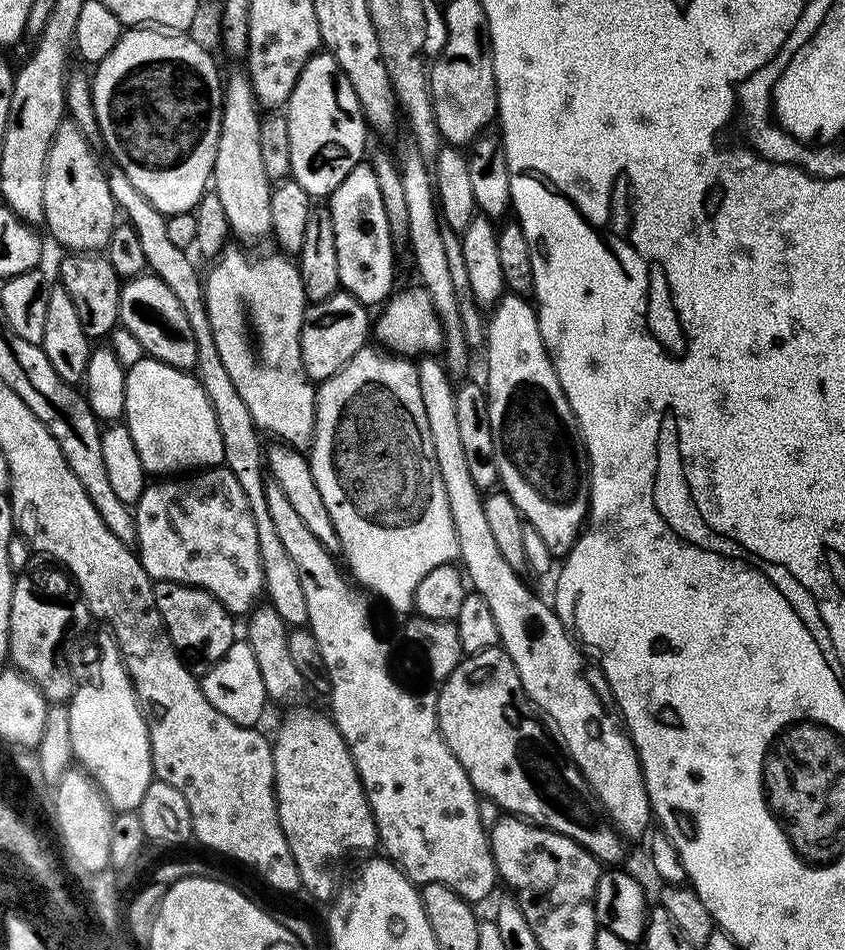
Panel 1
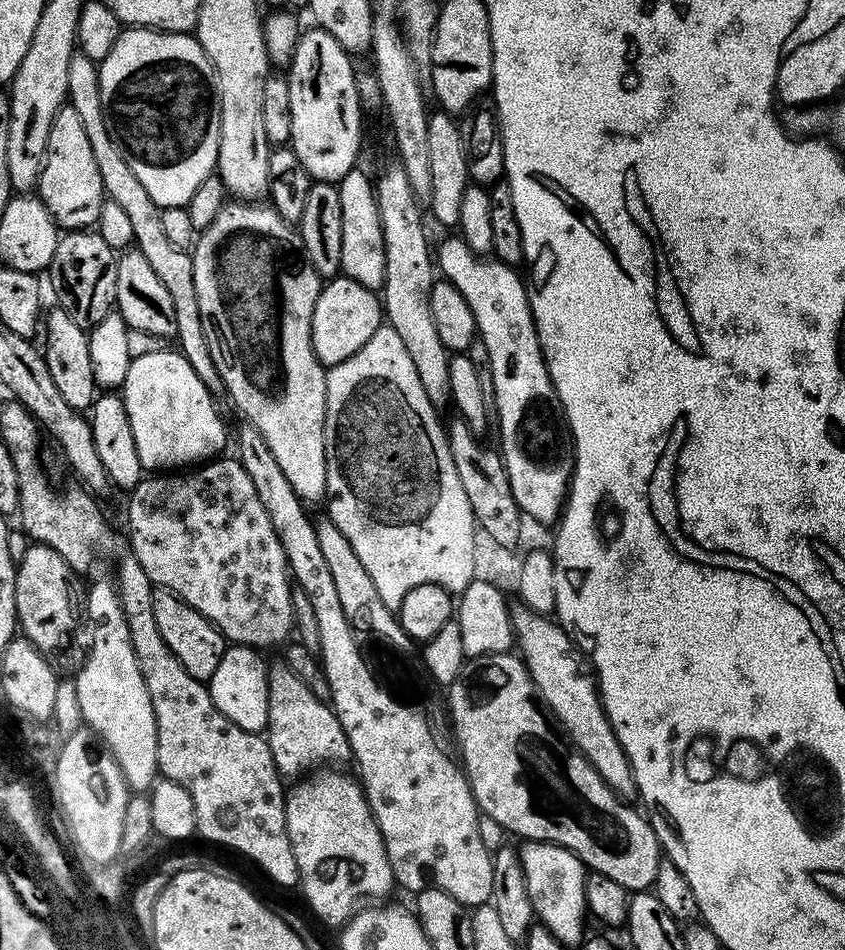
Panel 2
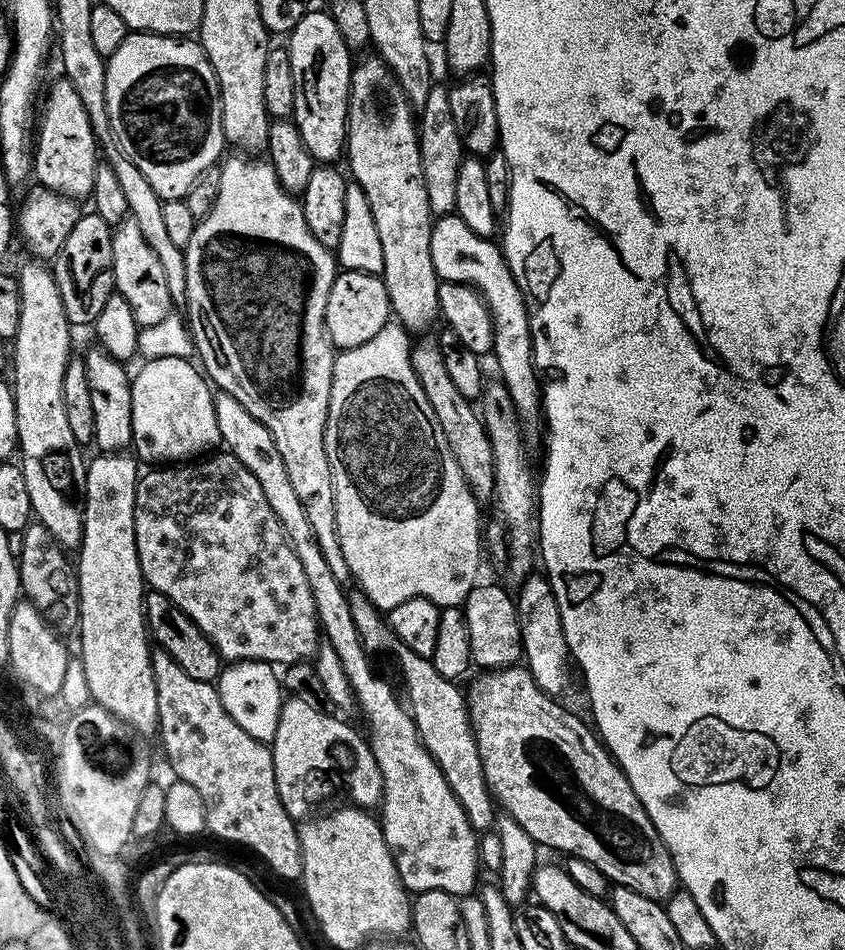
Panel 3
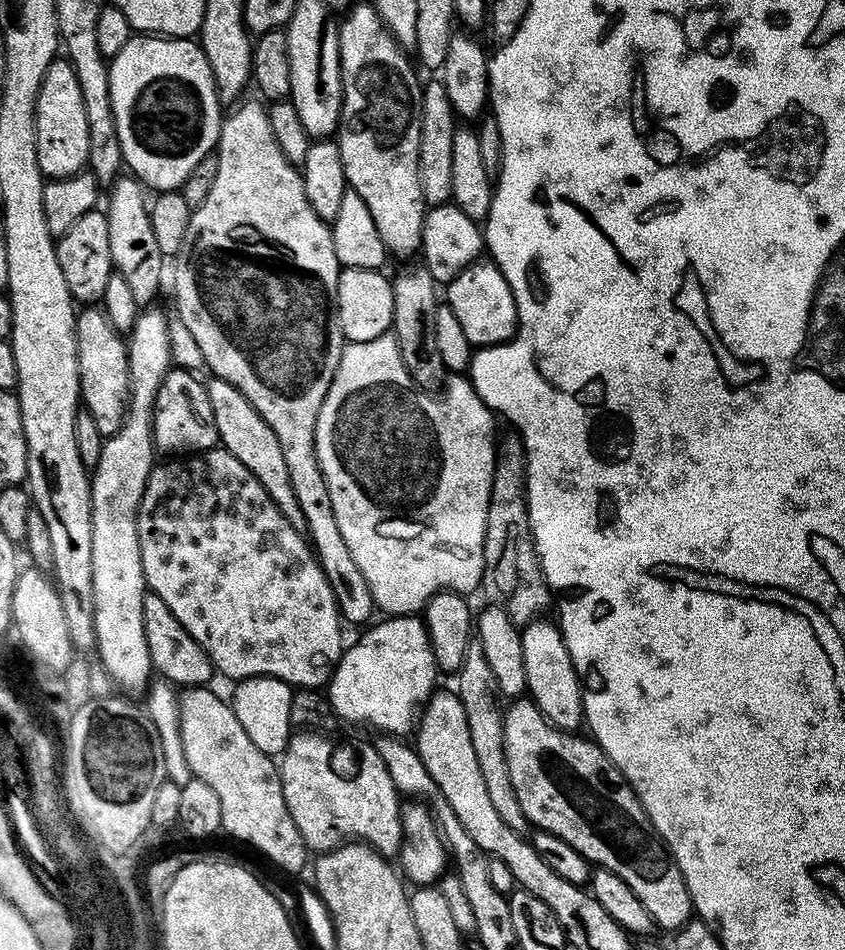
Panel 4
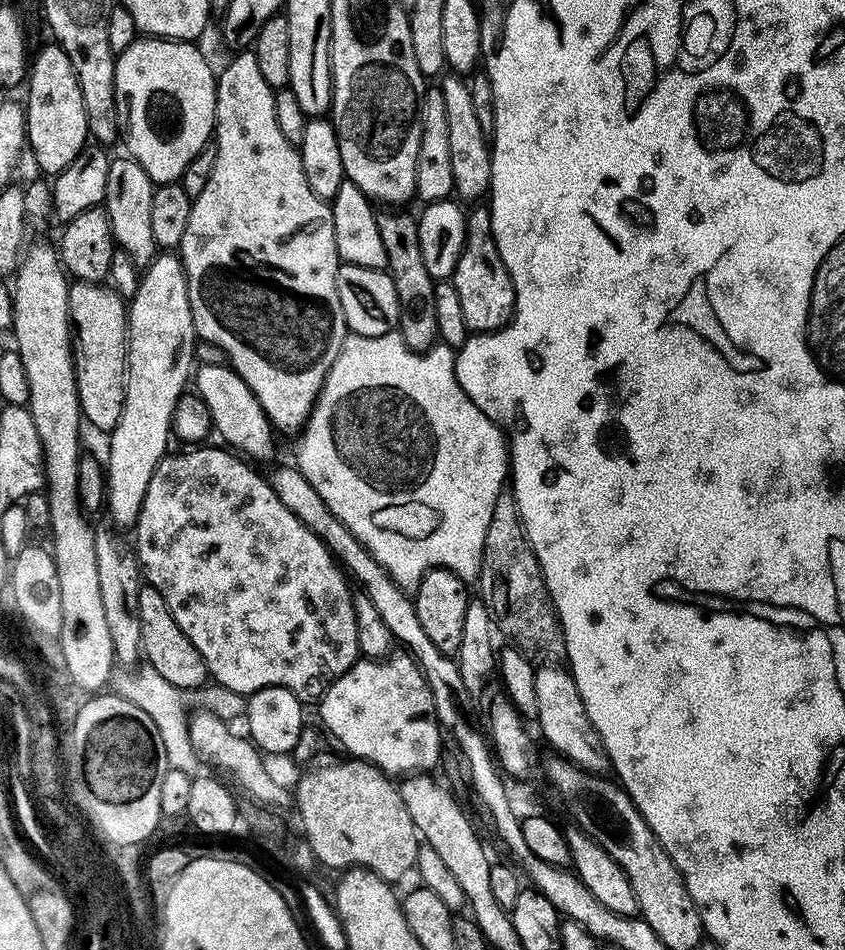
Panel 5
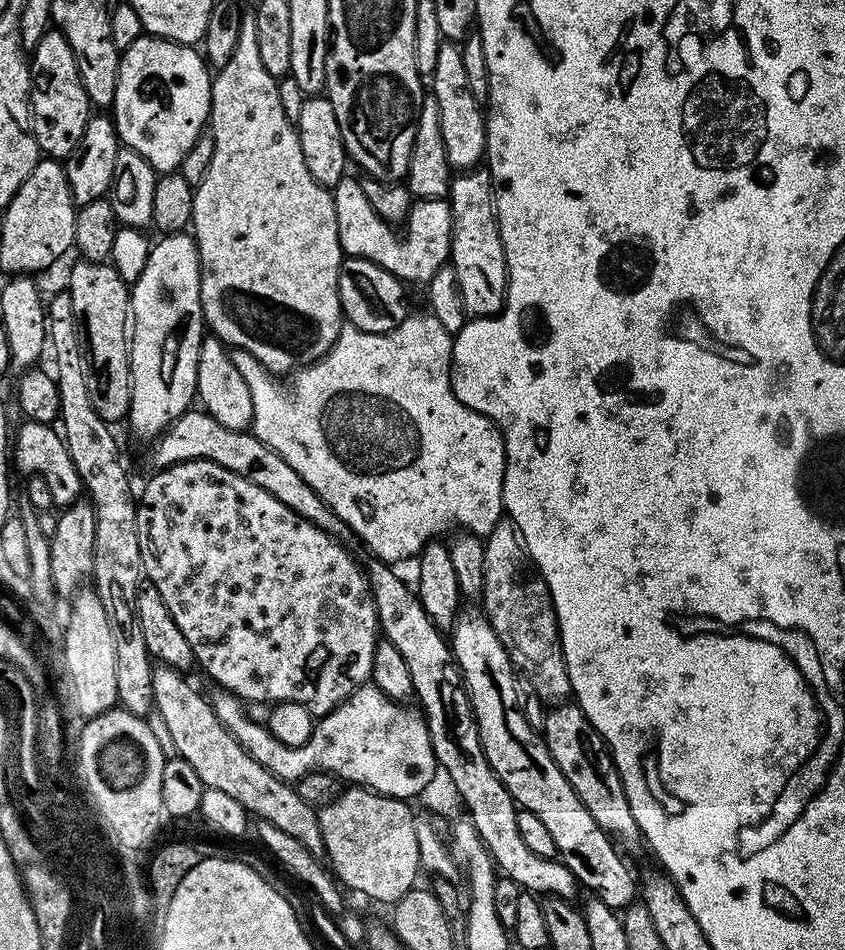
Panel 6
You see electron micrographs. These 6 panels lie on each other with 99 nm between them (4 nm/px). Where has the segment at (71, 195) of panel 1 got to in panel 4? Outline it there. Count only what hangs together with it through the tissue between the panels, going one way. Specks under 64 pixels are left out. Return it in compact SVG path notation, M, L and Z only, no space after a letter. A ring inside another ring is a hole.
M57 58L46 70L42 86L38 90L36 103L36 145L38 146L38 166L45 178L65 180L67 176L76 176L85 171L90 150L90 129L86 127L86 102L82 102L82 86L78 86L78 74L67 59Z

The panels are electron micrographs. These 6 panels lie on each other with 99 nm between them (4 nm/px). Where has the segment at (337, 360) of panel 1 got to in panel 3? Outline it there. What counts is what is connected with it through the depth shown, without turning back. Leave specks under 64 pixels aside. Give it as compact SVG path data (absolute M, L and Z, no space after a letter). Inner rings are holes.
M337 271L334 286L330 286L330 298L326 298L326 330L337 349L353 348L362 346L362 342L370 342L370 338L374 338L374 334L378 334L378 330L382 330L382 326L389 323L389 320L388 295L379 275L370 272Z

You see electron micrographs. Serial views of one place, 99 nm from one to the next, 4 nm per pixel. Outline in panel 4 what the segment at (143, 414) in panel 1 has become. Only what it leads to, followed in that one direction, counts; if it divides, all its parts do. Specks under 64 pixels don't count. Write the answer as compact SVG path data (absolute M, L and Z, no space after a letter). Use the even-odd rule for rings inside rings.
M169 370L164 376L162 386L156 395L156 405L152 408L152 438L157 449L164 454L195 454L207 452L217 447L220 435L214 422L214 410L210 410L210 398L207 387L195 380L193 373L188 370Z

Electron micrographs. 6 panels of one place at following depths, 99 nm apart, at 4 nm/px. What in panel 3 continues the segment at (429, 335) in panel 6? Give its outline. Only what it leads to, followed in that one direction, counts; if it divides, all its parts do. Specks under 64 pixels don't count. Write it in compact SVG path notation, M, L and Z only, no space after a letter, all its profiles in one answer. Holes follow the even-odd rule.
M389 322L370 338L370 342L362 342L362 346L345 348L336 352L336 361L332 371L332 393L328 403L328 417L324 427L324 449L330 462L330 474L334 482L334 506L338 522L338 538L342 542L342 558L346 558L346 566L350 566L350 574L359 591L370 598L375 608L387 614L394 606L402 606L402 602L410 602L410 598L426 598L434 602L441 610L459 608L465 598L472 593L478 583L476 575L480 572L480 552L482 556L482 520L480 524L481 505L476 500L462 470L458 470L458 462L454 462L454 454L450 454L450 446L442 434L442 426L438 426L438 418L434 418L434 406L426 402L426 394L422 394L422 386L414 374L410 333L403 324Z

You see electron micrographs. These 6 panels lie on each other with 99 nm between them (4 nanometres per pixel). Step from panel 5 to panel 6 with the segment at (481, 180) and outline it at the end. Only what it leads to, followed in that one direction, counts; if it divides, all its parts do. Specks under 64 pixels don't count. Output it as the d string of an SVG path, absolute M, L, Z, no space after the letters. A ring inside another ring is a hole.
M442 42L438 46L438 59L430 77L430 95L438 102L438 122L448 164L453 170L475 169L485 159L488 151L488 125L481 101L476 100L470 91L470 81L466 79L466 66L462 63L462 47L459 43Z

